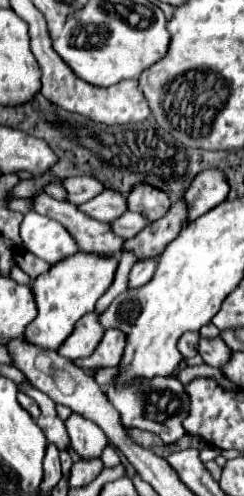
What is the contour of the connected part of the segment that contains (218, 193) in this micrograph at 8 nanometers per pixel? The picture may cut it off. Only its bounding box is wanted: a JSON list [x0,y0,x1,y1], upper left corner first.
[184,171,228,221]

